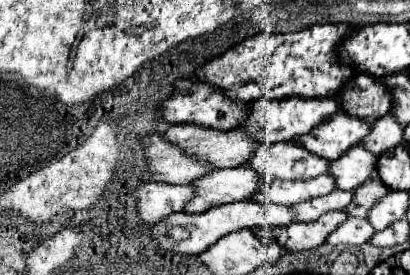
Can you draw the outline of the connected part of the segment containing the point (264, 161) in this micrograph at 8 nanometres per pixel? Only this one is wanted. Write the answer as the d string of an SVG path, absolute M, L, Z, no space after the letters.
M277 142L277 144L259 144L255 154L251 154L251 162L247 162L253 166L253 170L263 178L264 182L272 182L273 180L309 180L315 178L319 174L327 174L327 166L329 162L325 158L319 158L315 154L309 154L303 146L295 146L295 142Z

